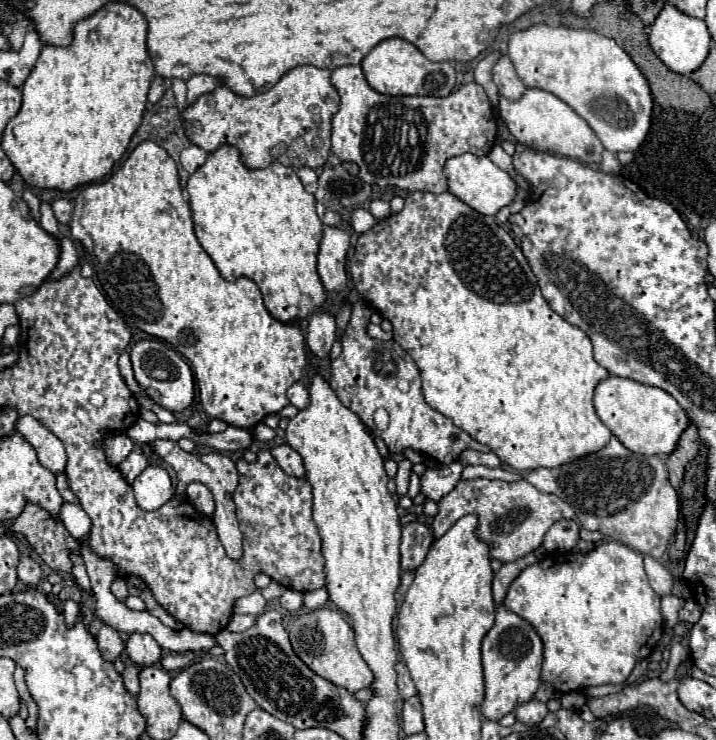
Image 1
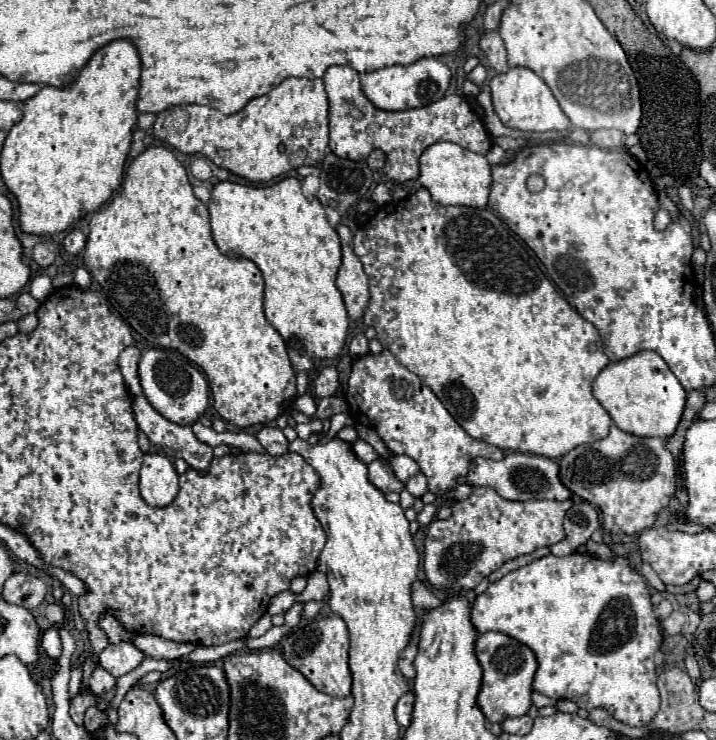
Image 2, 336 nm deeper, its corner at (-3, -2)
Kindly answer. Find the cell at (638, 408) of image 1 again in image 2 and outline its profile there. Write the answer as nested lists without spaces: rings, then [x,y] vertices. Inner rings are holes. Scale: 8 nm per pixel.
[[[640,351],[618,363],[608,363],[594,379],[594,397],[608,411],[612,421],[632,435],[668,439],[682,417],[686,391],[666,361],[654,351]]]

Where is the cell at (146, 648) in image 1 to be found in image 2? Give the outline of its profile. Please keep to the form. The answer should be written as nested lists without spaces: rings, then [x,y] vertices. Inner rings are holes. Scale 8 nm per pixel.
[[[122,641],[116,645],[108,645],[98,655],[98,667],[106,669],[114,677],[120,677],[136,669],[142,659],[144,659],[144,653],[140,649],[136,649],[132,643]]]

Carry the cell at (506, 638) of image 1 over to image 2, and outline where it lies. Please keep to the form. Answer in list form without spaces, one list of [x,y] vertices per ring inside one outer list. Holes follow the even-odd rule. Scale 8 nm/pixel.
[[[482,633],[474,645],[478,663],[482,667],[482,687],[476,697],[478,707],[490,723],[502,723],[504,717],[522,717],[528,713],[532,701],[532,679],[536,673],[534,653],[516,639],[502,633]]]

